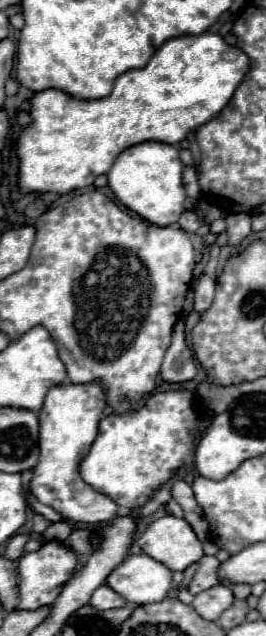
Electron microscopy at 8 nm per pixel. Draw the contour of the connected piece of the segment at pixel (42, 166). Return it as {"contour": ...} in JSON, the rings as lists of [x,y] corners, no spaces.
{"contour":[[[200,33],[200,35],[180,35],[168,39],[148,61],[146,67],[122,73],[114,91],[102,99],[78,99],[58,89],[46,89],[36,93],[30,101],[32,125],[26,127],[18,139],[18,159],[20,159],[20,189],[30,191],[54,191],[68,193],[74,189],[90,187],[94,179],[102,173],[108,173],[116,155],[124,149],[142,143],[142,141],[162,141],[176,145],[186,135],[200,125],[212,121],[232,99],[236,87],[242,83],[244,75],[250,69],[248,55],[228,45],[218,33]]]}

